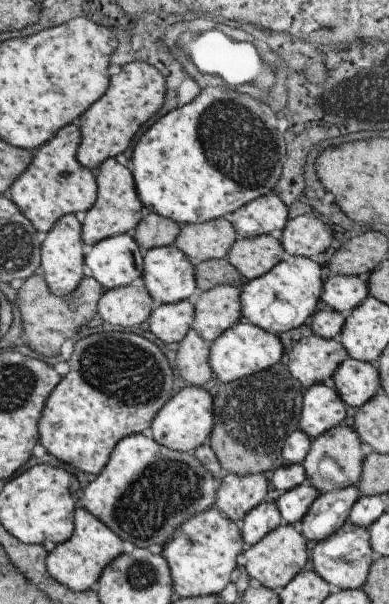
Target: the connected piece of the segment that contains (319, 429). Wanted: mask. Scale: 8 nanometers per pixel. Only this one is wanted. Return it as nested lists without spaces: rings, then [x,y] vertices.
[[[324,384],[309,386],[304,393],[299,430],[308,434],[310,441],[328,432],[330,428],[343,425],[346,404],[336,388]]]

